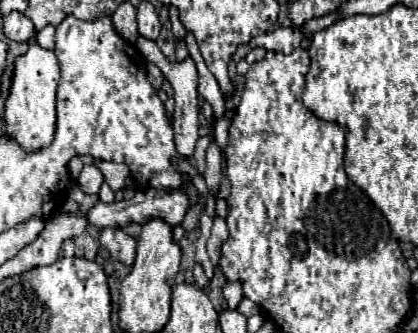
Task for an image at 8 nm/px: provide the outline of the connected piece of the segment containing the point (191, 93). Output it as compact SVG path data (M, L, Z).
M144 36L138 38L138 50L142 52L142 56L156 64L164 78L172 84L174 88L174 142L176 142L176 150L182 154L182 156L192 156L194 152L194 144L198 140L198 70L196 70L196 62L192 60L192 56L188 56L184 62L178 62L178 64L170 64L166 60L166 56L160 52L160 48L156 46L154 40L146 40Z

